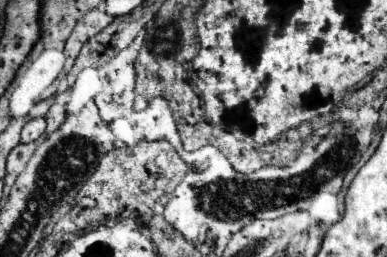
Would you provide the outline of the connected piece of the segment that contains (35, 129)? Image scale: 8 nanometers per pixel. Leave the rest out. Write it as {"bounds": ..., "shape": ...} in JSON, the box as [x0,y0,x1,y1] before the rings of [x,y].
{"bounds":[22,118,46,142],"shape":[[[34,118],[30,122],[26,122],[26,126],[22,128],[22,142],[34,142],[38,140],[46,130],[46,120],[44,118]]]}

